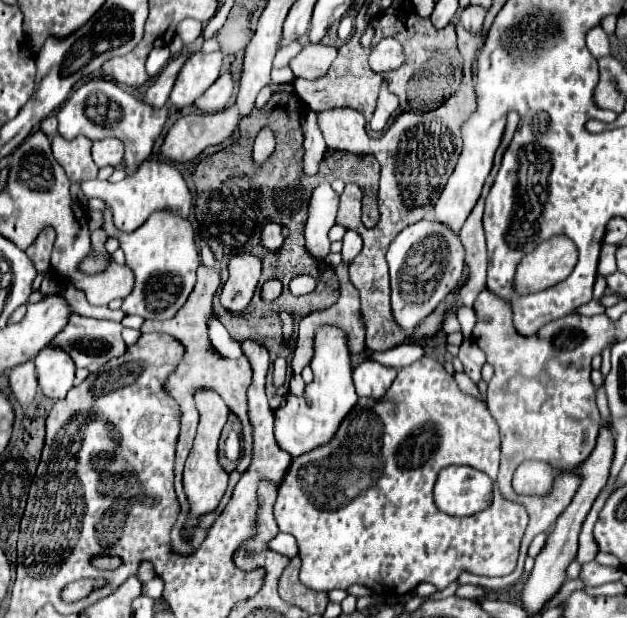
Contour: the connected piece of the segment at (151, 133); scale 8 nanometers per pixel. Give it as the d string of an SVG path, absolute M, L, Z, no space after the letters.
M97 79L81 85L57 111L59 133L65 139L73 139L77 135L85 135L89 139L105 139L105 137L119 137L125 143L124 163L127 175L131 175L149 155L153 149L155 139L161 135L163 125L167 121L169 107L149 107L147 103L135 99L131 93L123 91L113 81Z

